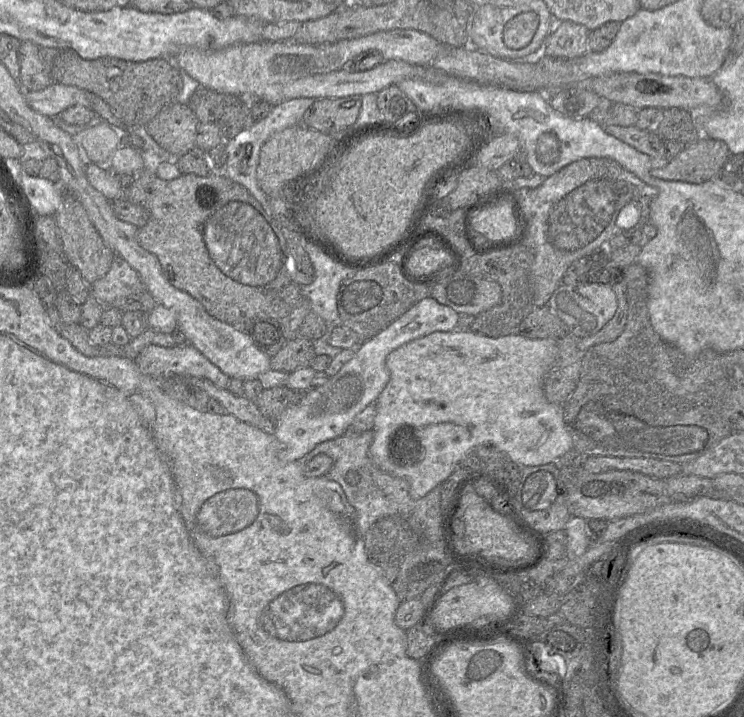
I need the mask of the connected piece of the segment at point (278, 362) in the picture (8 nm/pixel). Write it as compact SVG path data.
M297 337L287 341L282 349L271 357L271 370L292 373L309 366L315 356L312 341Z

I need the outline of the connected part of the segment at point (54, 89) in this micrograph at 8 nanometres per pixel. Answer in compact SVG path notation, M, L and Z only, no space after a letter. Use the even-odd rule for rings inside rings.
M53 82L47 88L25 93L27 104L34 111L47 117L57 117L65 109L81 105L91 109L91 97L95 96L73 86Z

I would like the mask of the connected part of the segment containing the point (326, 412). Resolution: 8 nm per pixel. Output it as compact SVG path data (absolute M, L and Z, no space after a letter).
M429 296L416 303L382 331L362 342L356 347L354 357L348 361L338 373L329 377L322 384L303 392L300 395L299 400L287 408L279 418L273 422L272 433L281 444L278 458L285 463L298 461L305 456L305 454L313 450L318 444L336 439L345 434L356 415L370 404L374 404L389 382L390 374L386 367L387 356L393 350L412 340L427 336L434 332L454 331L457 328L458 320L459 314L455 310L448 306L441 305Z

